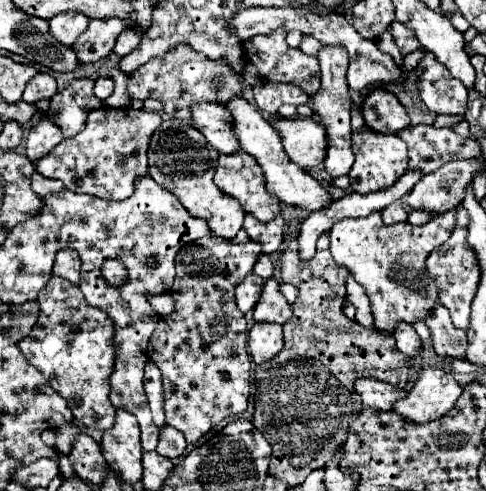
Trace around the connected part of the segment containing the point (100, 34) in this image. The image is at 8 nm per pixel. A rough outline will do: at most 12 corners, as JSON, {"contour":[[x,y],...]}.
{"contour":[[90,20],[72,44],[78,62],[106,58],[122,20]]}

